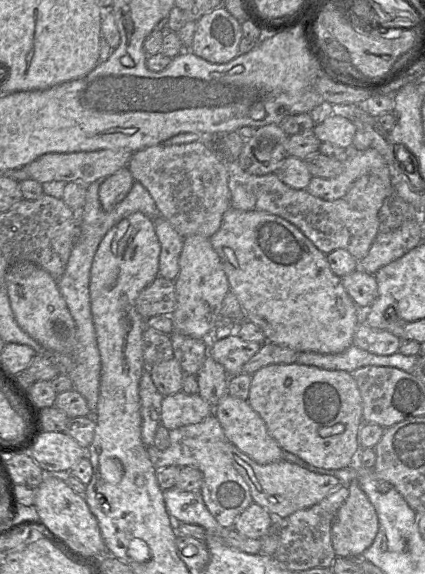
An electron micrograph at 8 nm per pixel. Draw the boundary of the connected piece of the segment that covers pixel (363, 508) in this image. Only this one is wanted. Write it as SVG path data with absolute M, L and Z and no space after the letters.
M357 481L348 484L349 497L338 510L332 526L332 546L337 557L361 557L379 530L373 504Z

